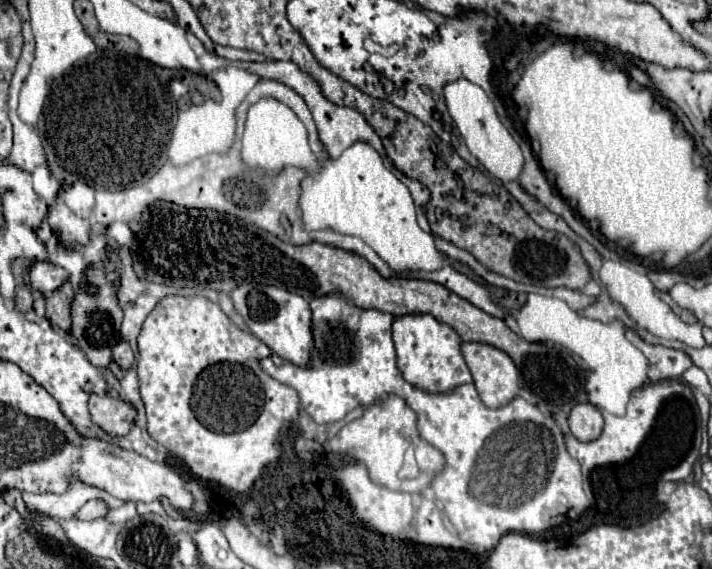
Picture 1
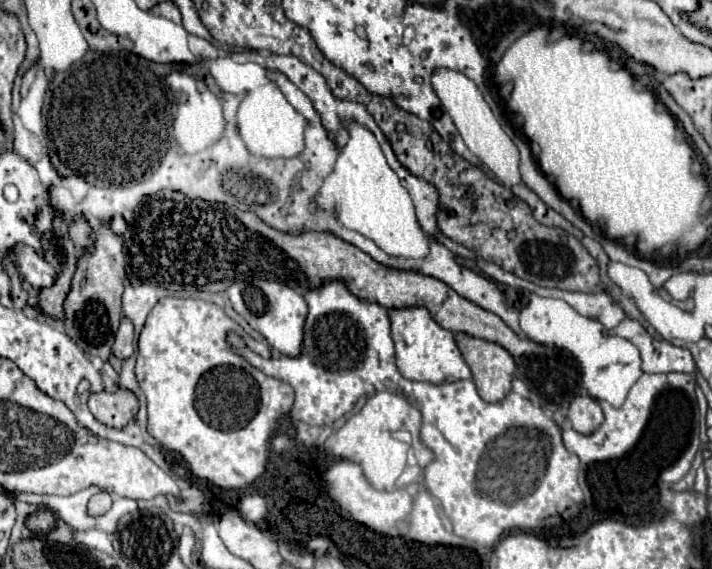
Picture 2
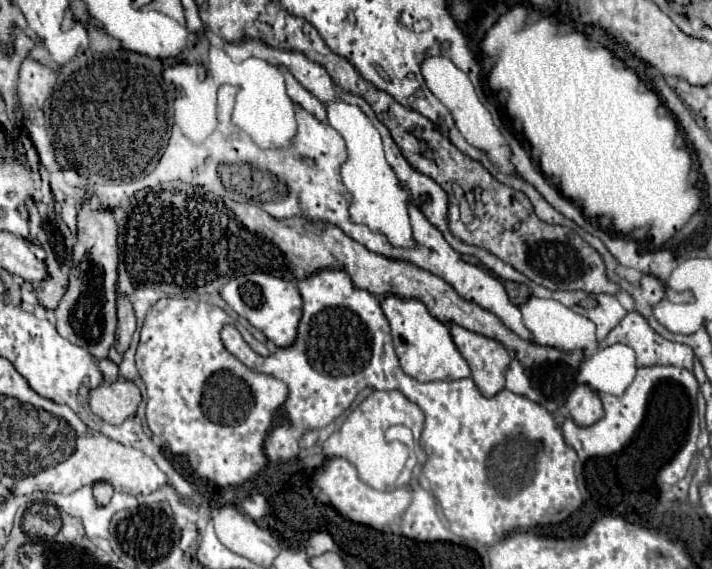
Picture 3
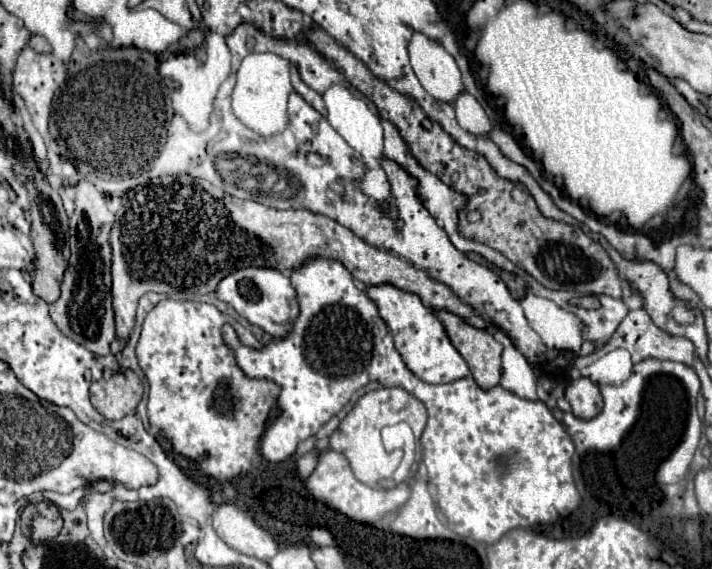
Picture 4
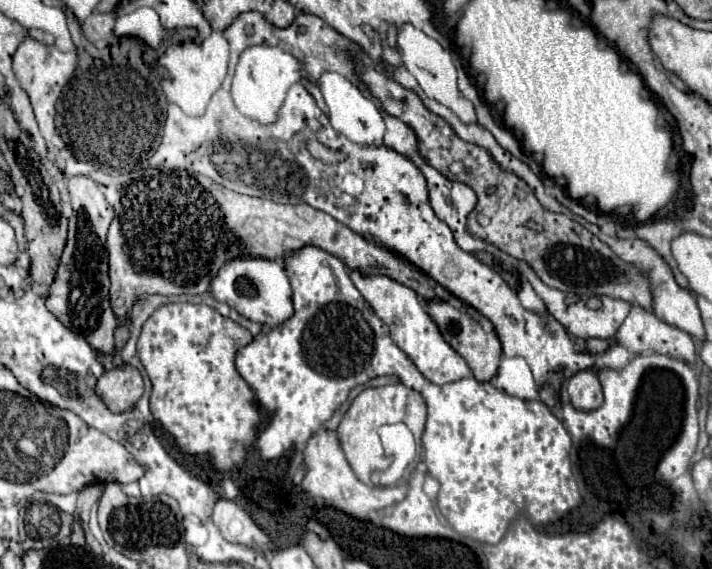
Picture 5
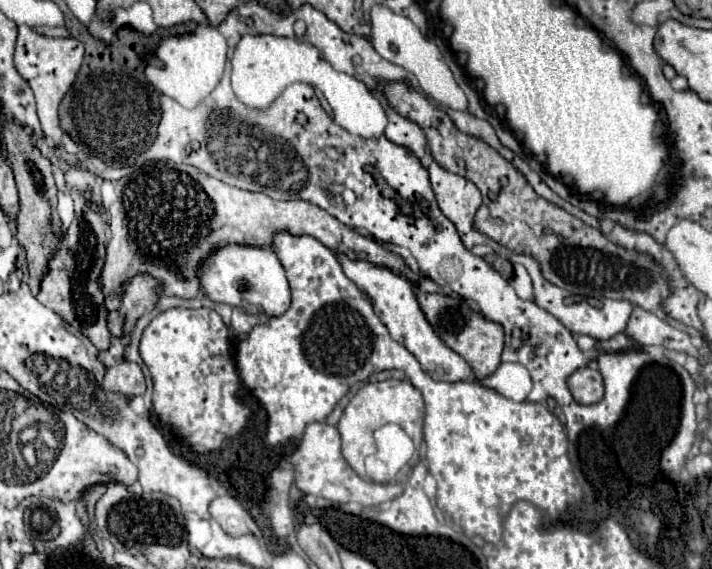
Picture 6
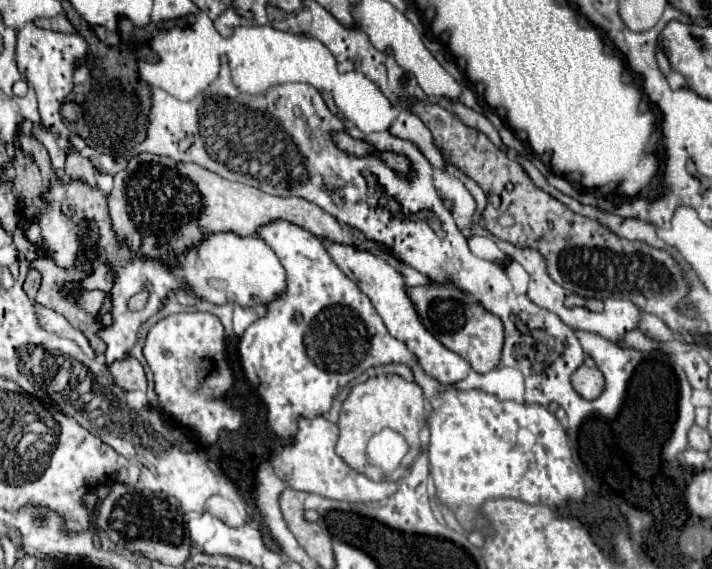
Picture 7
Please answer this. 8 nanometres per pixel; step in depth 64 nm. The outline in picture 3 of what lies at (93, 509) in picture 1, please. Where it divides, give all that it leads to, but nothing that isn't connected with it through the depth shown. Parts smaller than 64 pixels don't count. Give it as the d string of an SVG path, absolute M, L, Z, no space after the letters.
M96 482L94 484L94 498L98 500L98 504L102 504L102 506L108 504L112 494L114 494L114 490L112 490L112 486L108 482Z

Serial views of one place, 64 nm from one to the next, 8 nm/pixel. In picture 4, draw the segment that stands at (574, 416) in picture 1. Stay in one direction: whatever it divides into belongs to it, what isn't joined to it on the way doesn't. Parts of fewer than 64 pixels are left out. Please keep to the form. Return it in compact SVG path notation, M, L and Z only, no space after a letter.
M588 378L572 380L566 388L566 400L572 406L572 412L580 418L592 418L602 410L602 394L598 384L592 384Z

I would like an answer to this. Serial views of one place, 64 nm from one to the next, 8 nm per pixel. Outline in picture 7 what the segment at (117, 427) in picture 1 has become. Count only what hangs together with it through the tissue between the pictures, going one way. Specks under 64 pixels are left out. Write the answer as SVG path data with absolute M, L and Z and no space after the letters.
M126 356L122 360L116 360L110 366L110 374L114 376L118 386L122 386L126 390L142 390L142 392L146 392L146 374L144 374L142 364L136 358Z

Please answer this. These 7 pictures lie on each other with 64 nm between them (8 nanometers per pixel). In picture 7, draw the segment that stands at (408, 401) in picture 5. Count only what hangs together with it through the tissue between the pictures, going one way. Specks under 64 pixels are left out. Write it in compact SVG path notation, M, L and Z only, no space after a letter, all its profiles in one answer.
M380 374L380 376L372 376L366 382L360 382L356 386L352 386L348 398L342 402L340 408L340 438L336 444L336 454L356 472L362 472L374 480L382 478L382 470L378 466L372 466L368 462L368 442L370 438L384 430L384 428L392 428L394 432L402 434L404 440L410 446L410 452L404 458L404 464L412 464L412 460L418 456L420 452L420 426L424 420L426 408L424 408L424 392L416 382L408 382L398 374Z

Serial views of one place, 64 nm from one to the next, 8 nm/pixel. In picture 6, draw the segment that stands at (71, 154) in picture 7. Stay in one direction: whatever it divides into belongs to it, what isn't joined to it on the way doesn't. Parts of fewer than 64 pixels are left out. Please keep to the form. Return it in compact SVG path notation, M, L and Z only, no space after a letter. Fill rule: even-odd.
M70 166L70 170L66 172L66 184L70 188L70 194L76 206L76 218L66 232L74 232L74 234L66 234L58 254L52 260L48 260L48 272L42 280L42 286L36 298L44 306L54 310L58 316L62 316L72 328L86 334L98 350L108 350L110 346L110 332L106 326L108 312L104 308L104 296L98 284L98 276L106 256L108 212L102 206L100 186L96 184L94 174L90 174L80 166ZM90 204L100 204L100 206L94 208Z

